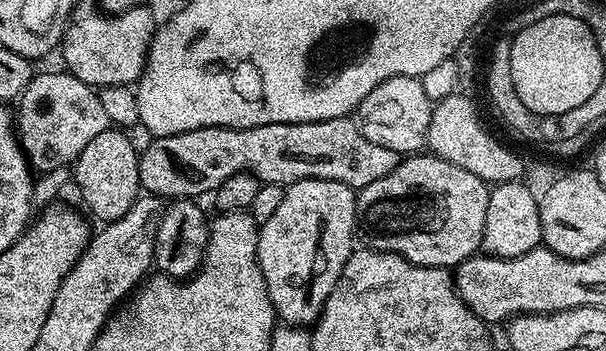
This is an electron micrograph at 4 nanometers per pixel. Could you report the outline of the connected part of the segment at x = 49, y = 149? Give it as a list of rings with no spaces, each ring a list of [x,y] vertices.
[[[66,70],[32,75],[29,86],[25,86],[19,96],[17,107],[19,144],[27,156],[27,163],[39,174],[74,165],[81,150],[85,150],[97,134],[112,127],[98,91]]]

